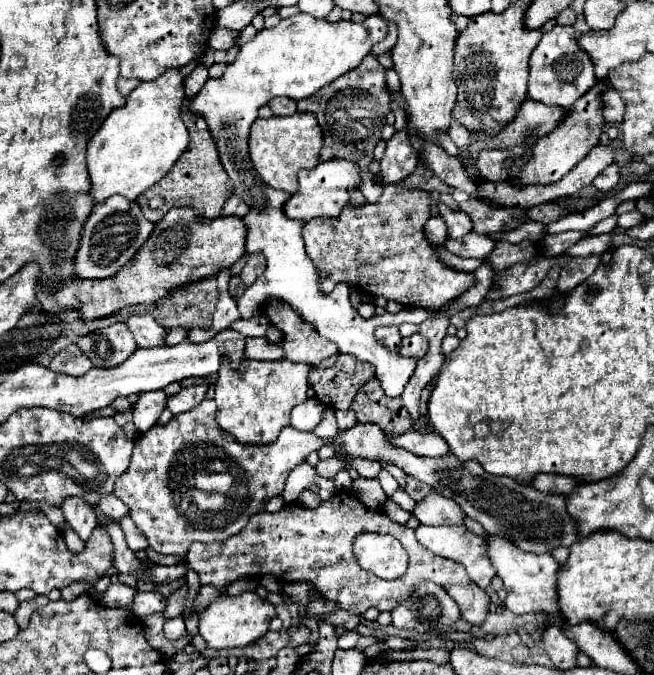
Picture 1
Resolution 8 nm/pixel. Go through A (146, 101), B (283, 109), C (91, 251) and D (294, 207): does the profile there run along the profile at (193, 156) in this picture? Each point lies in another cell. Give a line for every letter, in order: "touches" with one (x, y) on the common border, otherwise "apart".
A: touches (181, 153)
B: apart
C: touches (142, 213)
D: apart

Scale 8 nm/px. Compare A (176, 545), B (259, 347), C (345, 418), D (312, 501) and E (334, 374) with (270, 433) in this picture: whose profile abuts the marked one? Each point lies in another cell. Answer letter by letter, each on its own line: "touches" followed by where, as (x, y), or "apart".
A: touches (234, 436)
B: touches (264, 360)
C: apart
D: apart
E: touches (307, 378)

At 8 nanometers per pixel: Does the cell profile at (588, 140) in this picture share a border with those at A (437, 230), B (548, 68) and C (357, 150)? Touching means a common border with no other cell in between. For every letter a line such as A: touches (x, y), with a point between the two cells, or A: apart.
A: apart
B: touches (583, 94)
C: apart

